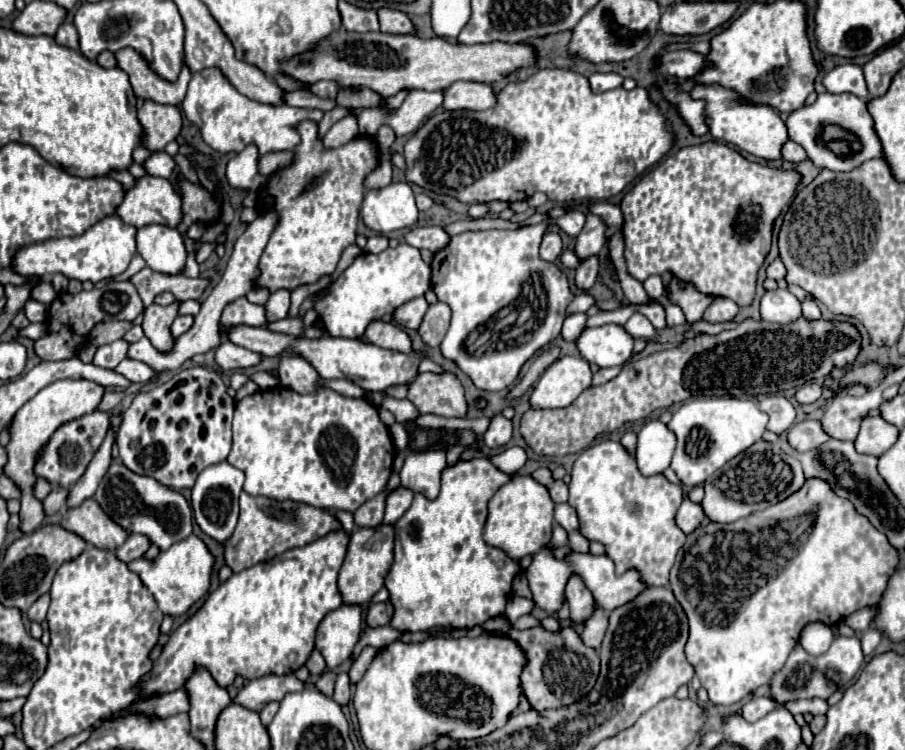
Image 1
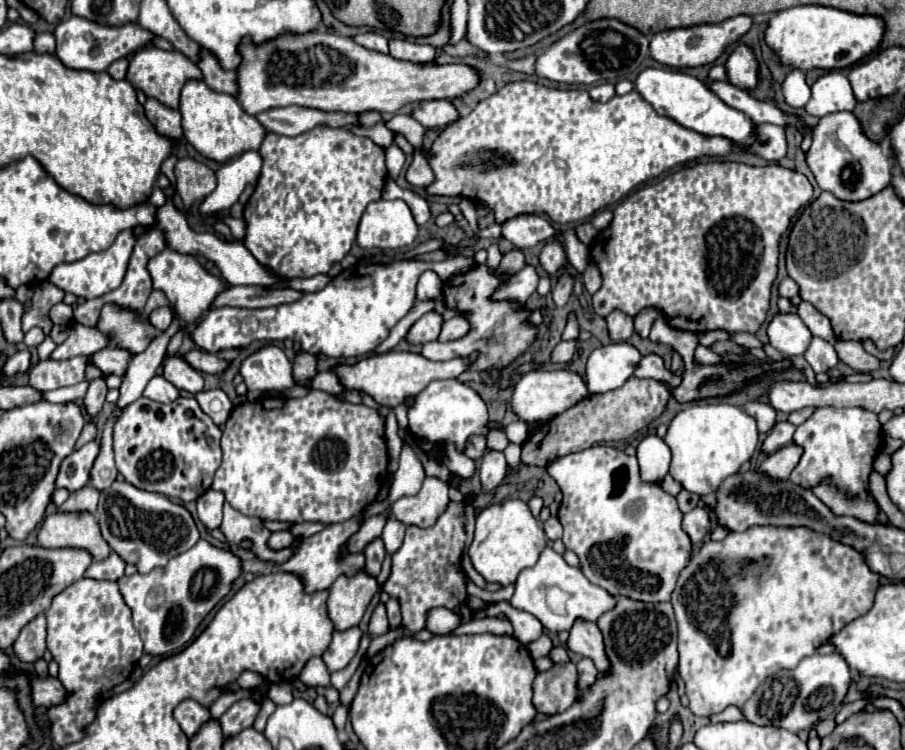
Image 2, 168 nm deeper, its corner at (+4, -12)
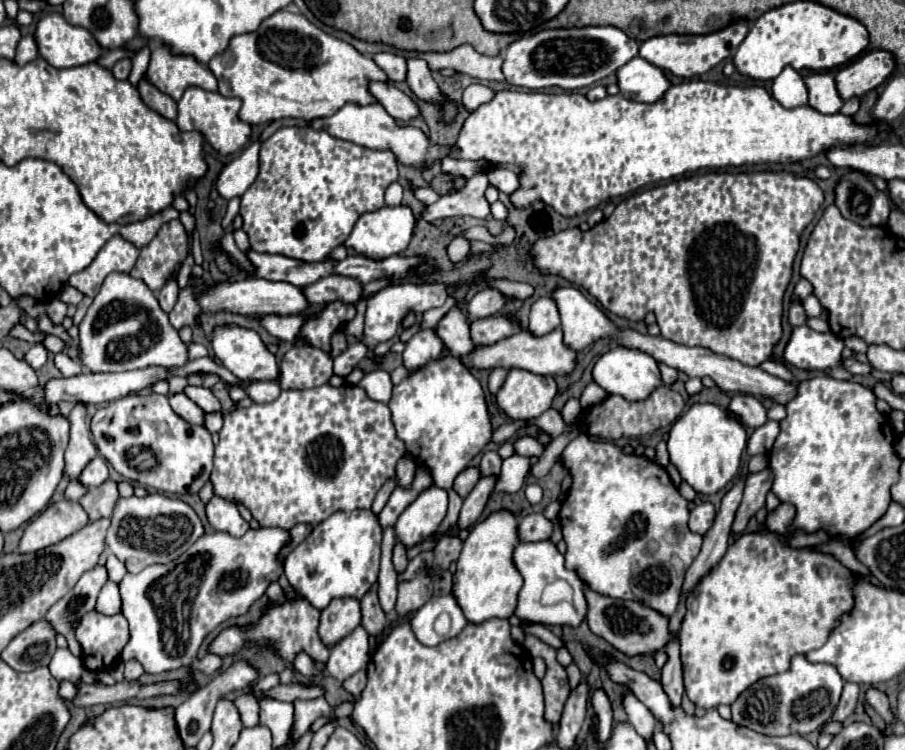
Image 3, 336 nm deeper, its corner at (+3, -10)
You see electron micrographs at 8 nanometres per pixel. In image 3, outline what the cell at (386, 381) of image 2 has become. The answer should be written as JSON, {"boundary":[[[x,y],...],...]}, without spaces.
{"boundary":[[[555,328],[545,336],[533,336],[529,330],[521,330],[513,336],[507,336],[505,340],[499,340],[497,344],[477,346],[477,352],[473,352],[469,360],[461,360],[461,364],[477,370],[493,370],[497,366],[503,366],[503,368],[523,368],[533,374],[557,376],[557,374],[569,374],[575,368],[575,352],[563,344],[561,328]]]}

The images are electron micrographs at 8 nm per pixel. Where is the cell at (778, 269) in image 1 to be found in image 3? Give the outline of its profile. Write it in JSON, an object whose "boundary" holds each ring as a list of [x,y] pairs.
{"boundary":[[[801,278],[801,280],[795,284],[795,288],[793,288],[793,296],[797,296],[799,300],[805,300],[811,292],[813,292],[813,286],[811,286],[811,282],[807,282],[805,278]]]}

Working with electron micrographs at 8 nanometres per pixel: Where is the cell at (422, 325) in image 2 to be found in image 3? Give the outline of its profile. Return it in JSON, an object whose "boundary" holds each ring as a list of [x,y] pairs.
{"boundary":[[[453,306],[437,322],[435,332],[453,356],[465,356],[467,352],[471,352],[475,348],[475,344],[471,342],[471,336],[469,336],[469,322],[457,306]]]}

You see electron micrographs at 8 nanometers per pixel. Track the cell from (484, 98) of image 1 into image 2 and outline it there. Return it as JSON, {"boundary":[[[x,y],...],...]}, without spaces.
{"boundary":[[[428,100],[412,108],[412,118],[418,120],[426,130],[436,126],[446,126],[458,118],[456,108],[448,100]]]}

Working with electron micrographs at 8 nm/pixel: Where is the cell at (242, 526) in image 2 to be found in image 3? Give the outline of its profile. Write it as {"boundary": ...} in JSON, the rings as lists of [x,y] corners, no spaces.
{"boundary":[[[213,496],[207,504],[207,518],[217,532],[229,532],[233,536],[243,536],[251,528],[249,522],[241,518],[237,506],[219,496]]]}

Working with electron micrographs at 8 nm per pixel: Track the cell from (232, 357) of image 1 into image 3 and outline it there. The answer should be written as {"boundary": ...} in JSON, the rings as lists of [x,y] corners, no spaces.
{"boundary":[[[109,274],[93,304],[89,306],[83,326],[79,326],[79,362],[91,372],[123,372],[147,366],[185,366],[189,362],[187,344],[171,328],[167,314],[159,308],[157,298],[145,286],[143,280],[131,278],[129,274]]]}

